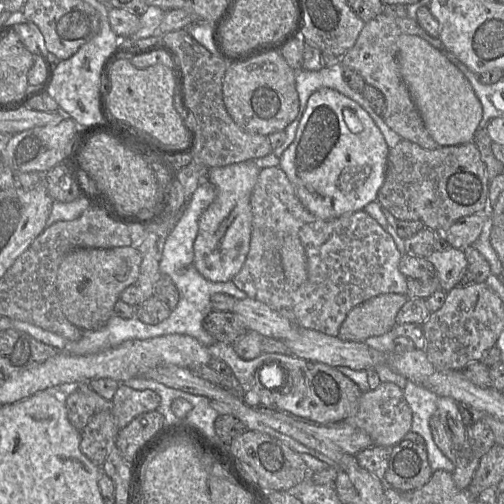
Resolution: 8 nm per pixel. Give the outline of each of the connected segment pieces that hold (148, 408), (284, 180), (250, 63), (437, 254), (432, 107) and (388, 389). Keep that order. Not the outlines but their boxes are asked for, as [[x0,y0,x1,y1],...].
[[111,384,160,430],[233,167,407,337],[223,51,299,136],[426,247,467,292],[396,34,483,147],[344,382,412,448]]

